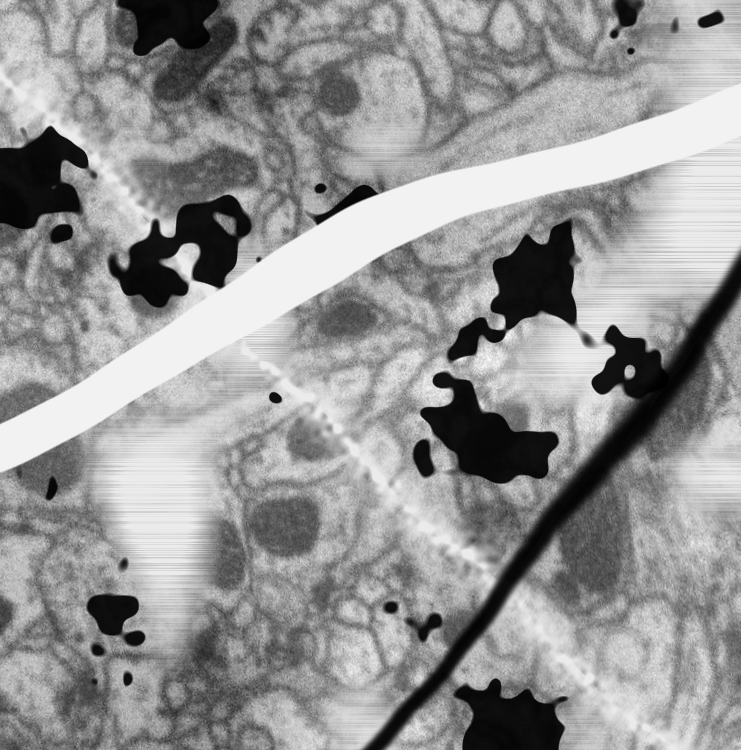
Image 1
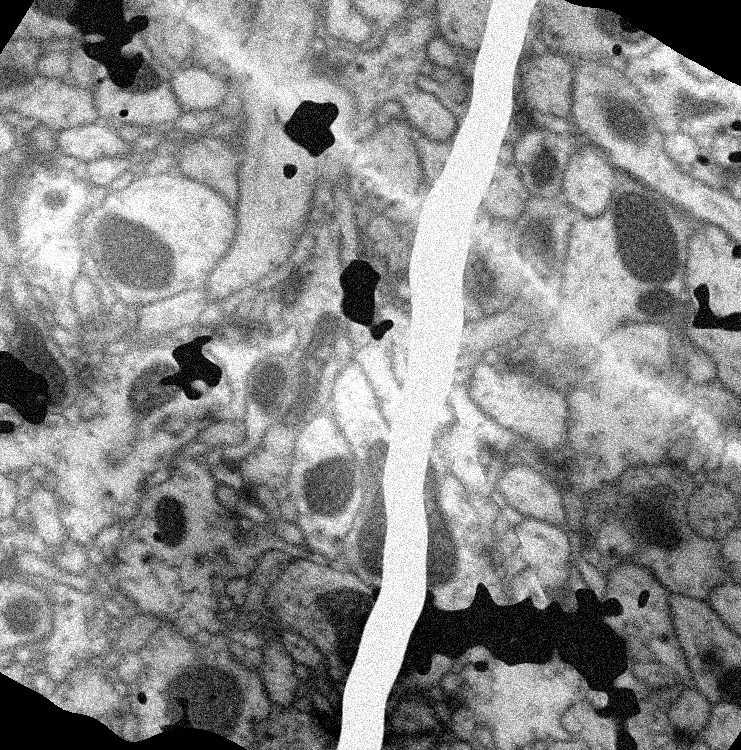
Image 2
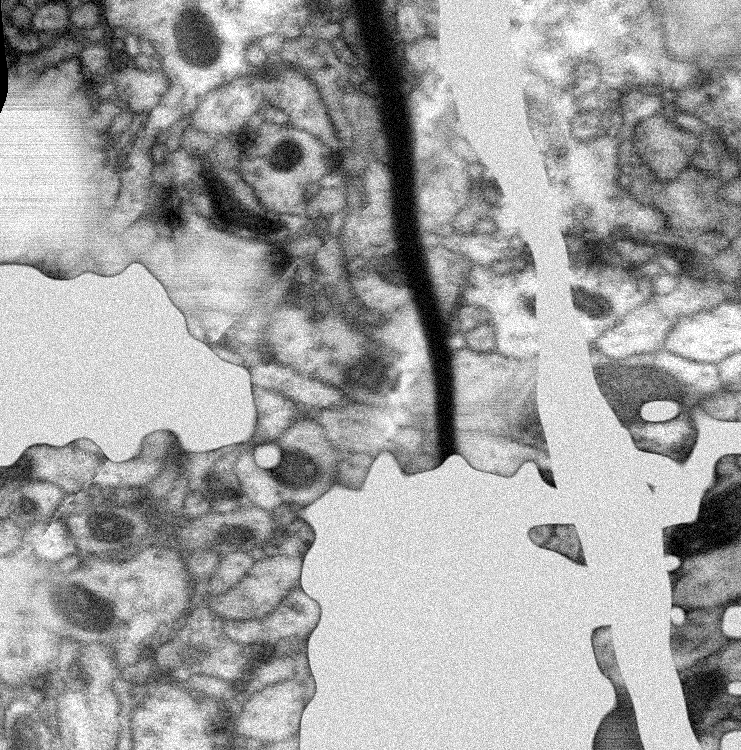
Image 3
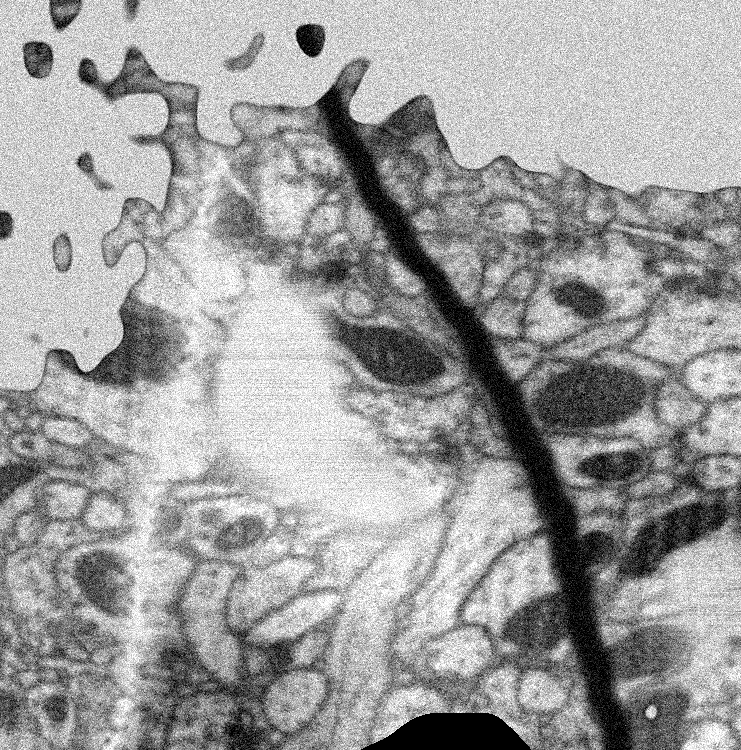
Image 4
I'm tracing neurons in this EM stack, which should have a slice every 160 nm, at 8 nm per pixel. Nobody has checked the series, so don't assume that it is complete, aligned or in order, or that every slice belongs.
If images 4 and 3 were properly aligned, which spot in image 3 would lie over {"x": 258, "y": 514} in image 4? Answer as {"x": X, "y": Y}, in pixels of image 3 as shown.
{"x": 221, "y": 520}

